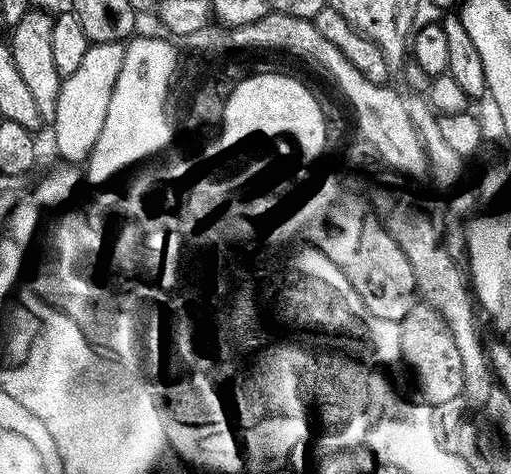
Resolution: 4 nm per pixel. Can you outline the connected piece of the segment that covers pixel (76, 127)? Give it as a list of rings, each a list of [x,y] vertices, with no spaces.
[[[92,43],[88,46],[81,66],[73,73],[65,76],[61,85],[61,93],[57,97],[57,113],[53,130],[55,130],[55,147],[64,164],[83,165],[93,153],[93,145],[97,145],[97,137],[101,137],[101,129],[105,126],[105,113],[109,113],[109,97],[113,97],[113,89],[117,85],[117,73],[121,73],[121,63],[125,61],[126,46],[118,43]]]

